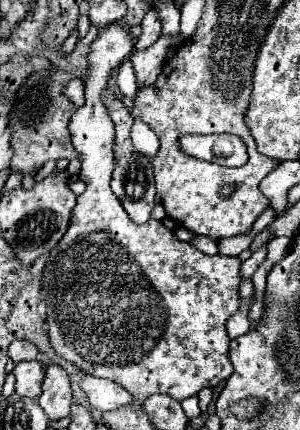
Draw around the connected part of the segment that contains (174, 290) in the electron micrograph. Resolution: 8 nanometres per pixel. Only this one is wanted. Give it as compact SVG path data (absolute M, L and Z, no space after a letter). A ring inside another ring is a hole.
M112 22L98 32L88 52L88 76L84 78L86 102L80 106L68 124L72 144L82 154L82 170L80 180L86 184L86 192L78 196L78 202L72 210L70 226L64 238L50 252L48 260L48 280L42 286L42 300L46 302L46 324L50 344L58 356L74 362L80 370L90 376L108 378L120 386L124 386L134 398L140 402L150 394L168 394L176 400L184 400L196 396L202 388L214 388L222 380L232 374L232 364L228 358L230 336L226 332L226 320L240 310L240 258L214 254L208 256L200 252L196 246L182 242L174 236L170 228L166 228L160 220L148 220L142 226L136 226L128 214L124 212L120 200L110 190L110 178L114 168L114 124L104 108L102 96L108 86L110 72L114 66L120 66L124 58L132 52L130 34L118 24ZM60 264L102 264L92 278L90 286L78 290L82 298L76 302L62 302L60 298L68 298L68 292L76 294L76 288L60 278Z

